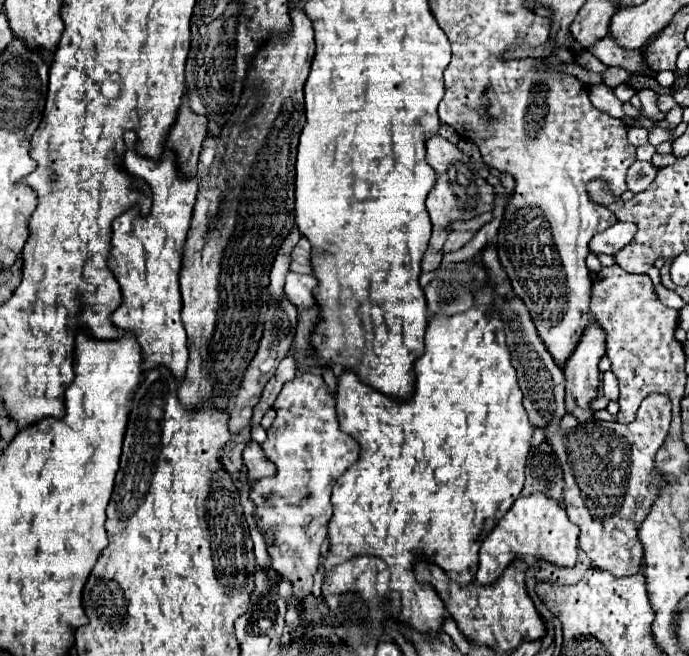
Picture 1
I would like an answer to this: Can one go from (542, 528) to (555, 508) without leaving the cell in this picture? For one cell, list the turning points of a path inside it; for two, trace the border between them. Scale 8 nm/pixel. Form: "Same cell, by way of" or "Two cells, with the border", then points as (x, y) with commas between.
Same cell, by way of (550, 518)

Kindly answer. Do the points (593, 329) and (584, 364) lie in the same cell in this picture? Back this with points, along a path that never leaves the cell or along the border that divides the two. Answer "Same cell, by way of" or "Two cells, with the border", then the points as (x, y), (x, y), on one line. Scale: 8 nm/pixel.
Same cell, by way of (582, 364)

